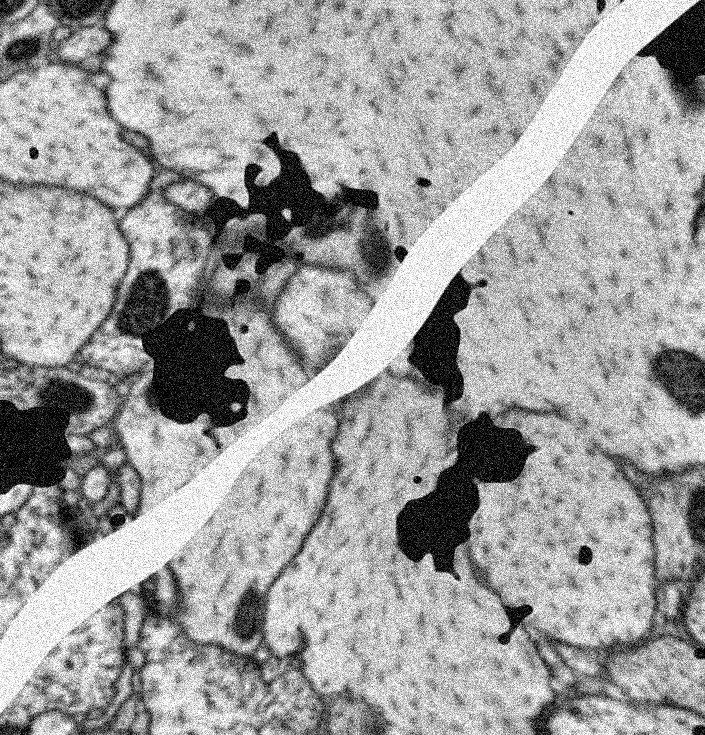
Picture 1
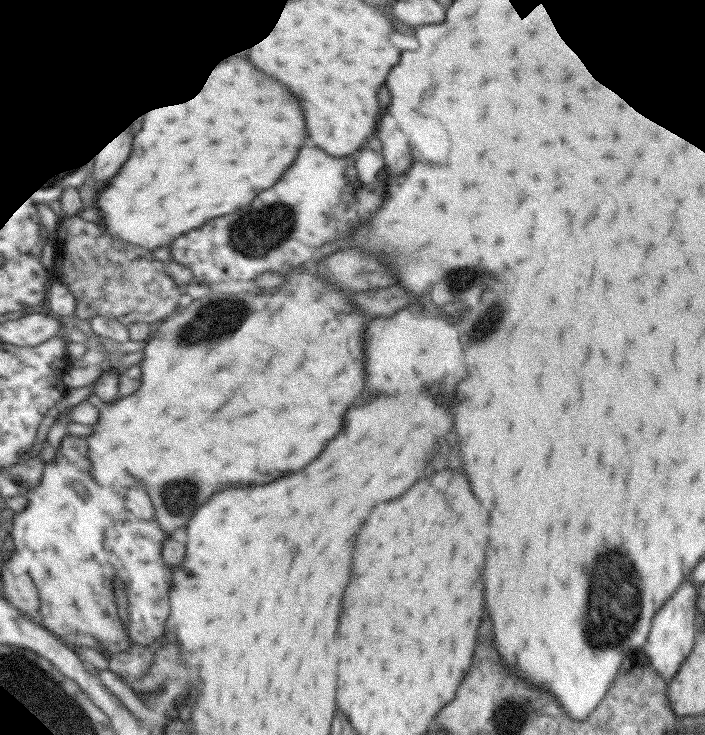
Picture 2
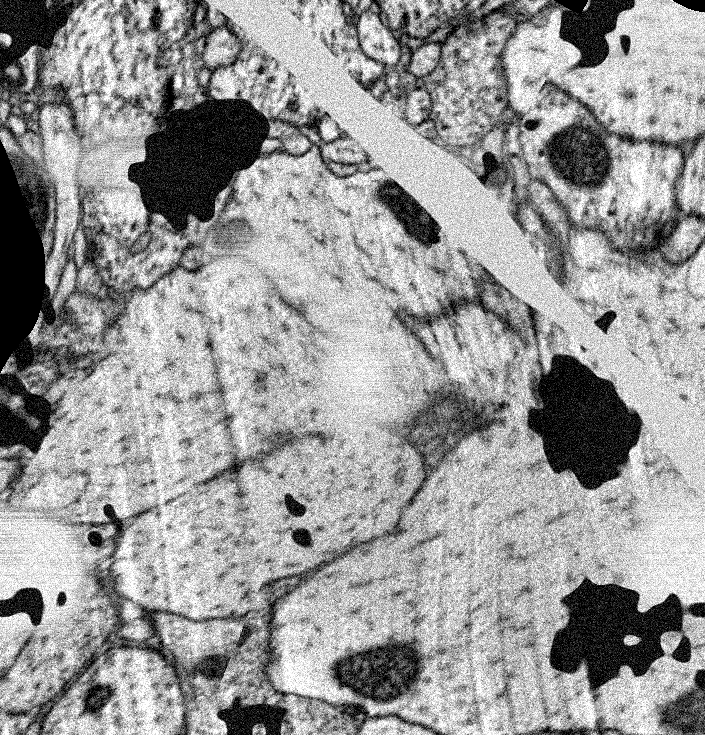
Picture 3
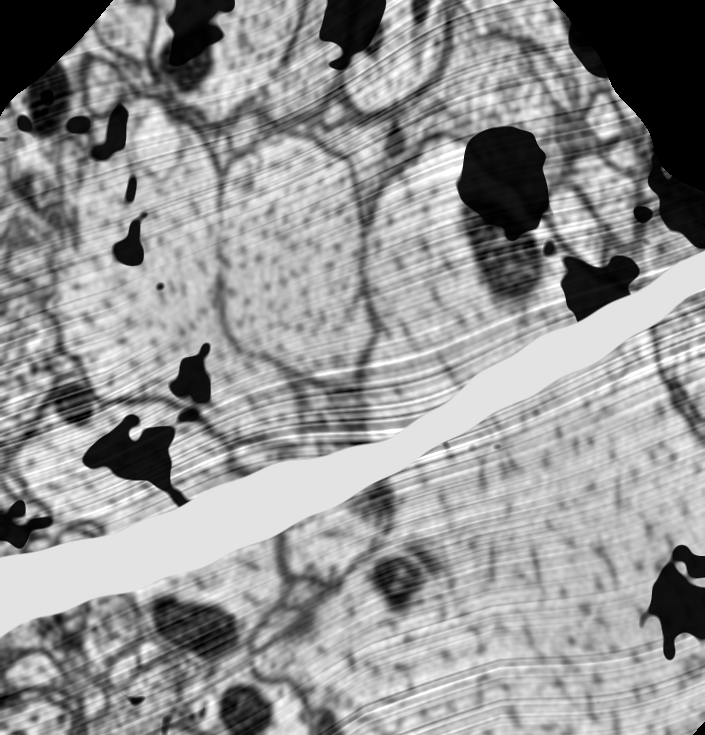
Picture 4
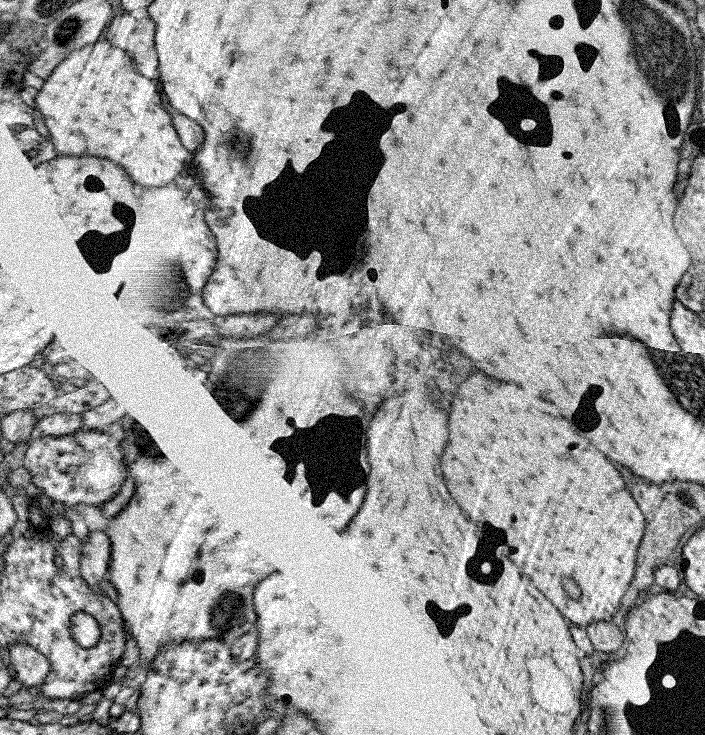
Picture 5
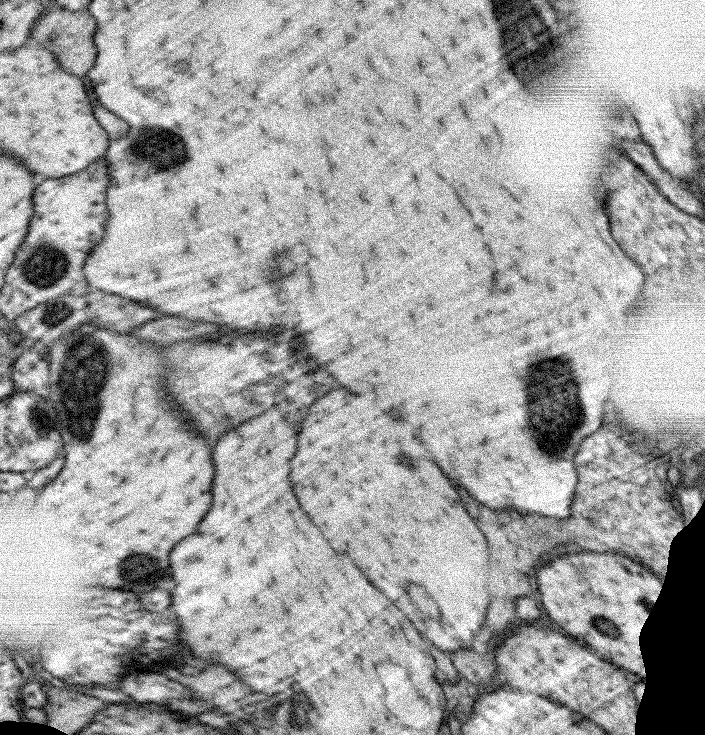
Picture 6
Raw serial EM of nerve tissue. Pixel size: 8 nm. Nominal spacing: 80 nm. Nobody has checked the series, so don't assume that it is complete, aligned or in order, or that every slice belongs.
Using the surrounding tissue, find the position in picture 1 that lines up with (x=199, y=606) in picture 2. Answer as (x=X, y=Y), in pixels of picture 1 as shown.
(x=332, y=662)

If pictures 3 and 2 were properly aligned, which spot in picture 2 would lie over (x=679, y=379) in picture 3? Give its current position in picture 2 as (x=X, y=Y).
(x=512, y=218)

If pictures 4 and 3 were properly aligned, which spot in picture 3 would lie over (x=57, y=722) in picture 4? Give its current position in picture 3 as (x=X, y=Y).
(x=420, y=24)

